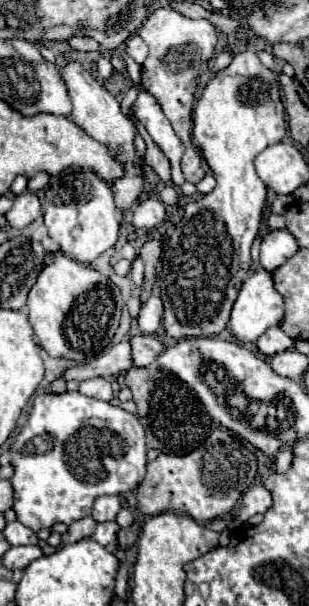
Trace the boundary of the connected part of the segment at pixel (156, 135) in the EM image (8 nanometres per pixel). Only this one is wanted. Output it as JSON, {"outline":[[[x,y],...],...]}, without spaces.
{"outline":[[[141,89],[133,103],[133,113],[135,113],[137,121],[149,131],[149,135],[153,137],[157,147],[171,159],[171,180],[175,186],[181,187],[185,179],[180,161],[185,147],[173,133],[173,127],[167,121],[167,117],[161,113],[157,99],[151,93],[147,93],[145,89]]]}

